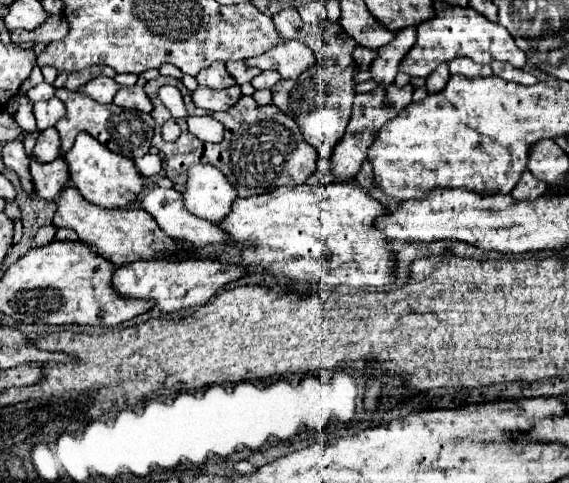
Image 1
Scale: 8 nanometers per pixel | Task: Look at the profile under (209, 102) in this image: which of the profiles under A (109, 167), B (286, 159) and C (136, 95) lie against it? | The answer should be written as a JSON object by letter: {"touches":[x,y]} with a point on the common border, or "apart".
{"A":"apart","B":{"touches":[207,110]},"C":"apart"}

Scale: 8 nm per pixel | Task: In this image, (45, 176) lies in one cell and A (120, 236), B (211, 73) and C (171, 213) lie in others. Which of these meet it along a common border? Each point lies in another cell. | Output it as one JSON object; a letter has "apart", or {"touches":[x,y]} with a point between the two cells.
{"A":{"touches":[60,191]},"B":"apart","C":"apart"}

